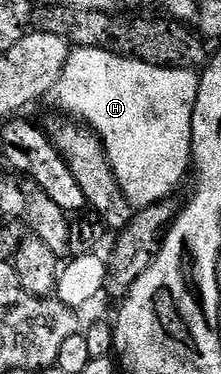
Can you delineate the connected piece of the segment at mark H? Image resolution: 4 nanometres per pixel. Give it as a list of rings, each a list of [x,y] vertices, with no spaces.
[[[80,47],[71,52],[54,97],[74,114],[71,116],[86,122],[99,135],[123,195],[139,209],[165,202],[191,170],[193,115],[199,88],[200,78],[196,71],[147,65],[131,56],[112,55],[97,47]]]

